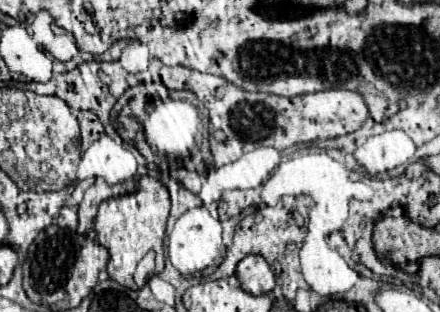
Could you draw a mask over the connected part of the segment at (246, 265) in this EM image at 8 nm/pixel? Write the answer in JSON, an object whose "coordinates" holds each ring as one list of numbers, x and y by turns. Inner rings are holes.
{"coordinates":[[248,254,246,258,242,258,238,262,236,276,238,276,242,290,246,290,254,296,266,294,274,288,274,274,272,274,268,262,260,254]]}

